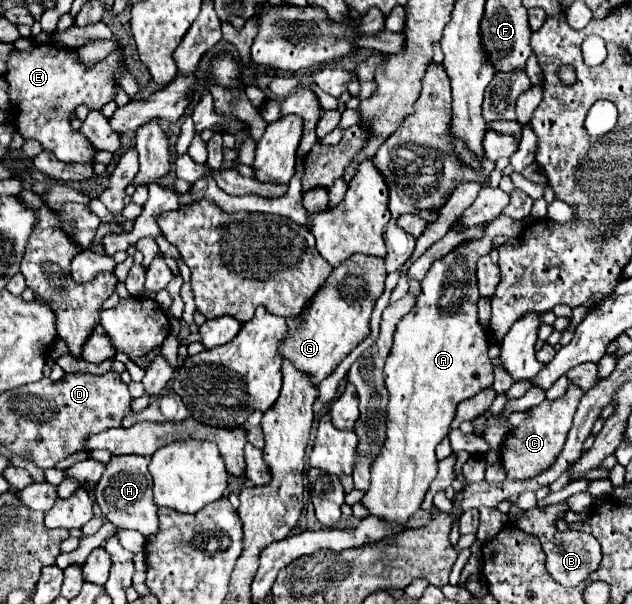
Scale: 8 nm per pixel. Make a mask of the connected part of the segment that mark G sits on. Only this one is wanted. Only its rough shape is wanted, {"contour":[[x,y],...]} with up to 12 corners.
{"contour":[[357,254],[289,332],[279,356],[317,386],[369,336],[381,258]]}

